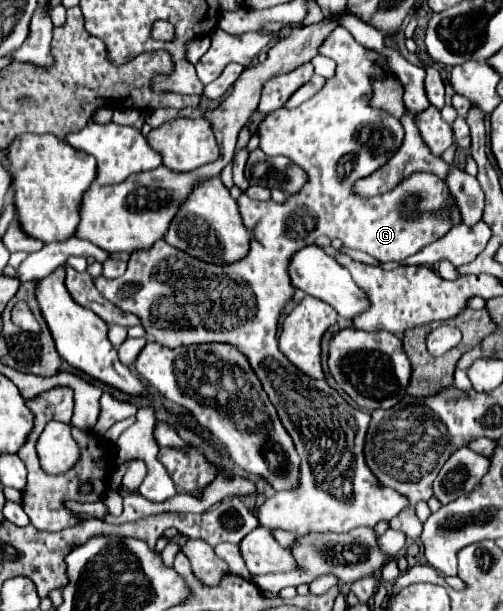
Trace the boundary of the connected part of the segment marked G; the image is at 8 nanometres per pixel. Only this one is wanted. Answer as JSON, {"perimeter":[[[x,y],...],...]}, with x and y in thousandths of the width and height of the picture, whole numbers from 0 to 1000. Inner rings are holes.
{"perimeter":[[[674,43],[650,59],[650,69],[634,75],[634,88],[650,92],[670,105],[670,121],[650,134],[622,160],[602,167],[598,173],[575,180],[547,180],[531,187],[515,203],[515,242],[533,255],[553,254],[579,259],[590,272],[598,272],[614,285],[614,298],[602,311],[586,321],[575,321],[567,334],[551,334],[543,327],[515,331],[499,327],[495,321],[479,318],[471,327],[483,367],[499,383],[499,409],[491,422],[463,432],[412,432],[396,429],[392,422],[364,416],[364,409],[348,409],[328,393],[308,396],[292,409],[268,409],[256,422],[252,445],[241,455],[209,458],[197,452],[189,468],[233,504],[264,511],[280,520],[284,537],[292,540],[296,553],[324,563],[324,566],[376,566],[376,563],[412,563],[412,560],[451,560],[455,566],[471,566],[471,573],[499,592],[511,619],[523,628],[523,638],[539,651],[539,661],[551,668],[555,687],[563,700],[579,710],[586,723],[586,736],[598,750],[594,763],[594,799],[586,802],[555,802],[543,815],[531,815],[519,828],[511,828],[511,851],[515,861],[531,867],[575,867],[586,877],[602,874],[646,874],[646,871],[690,871],[710,861],[746,861],[757,851],[777,851],[793,835],[805,828],[805,818],[773,799],[753,795],[750,782],[738,776],[722,753],[722,720],[738,687],[734,674],[710,671],[690,661],[646,622],[622,622],[594,609],[551,570],[551,524],[559,504],[583,484],[583,468],[571,452],[575,422],[598,409],[602,403],[622,399],[634,386],[674,390],[690,406],[730,412],[753,429],[801,429],[805,422],[829,416],[841,403],[881,390],[897,373],[889,354],[857,354],[877,337],[889,337],[897,324],[885,298],[865,291],[865,285],[817,285],[785,304],[785,311],[742,321],[718,324],[702,318],[698,304],[706,295],[726,291],[753,278],[797,239],[801,232],[801,206],[789,193],[773,190],[761,180],[734,177],[738,160],[738,137],[734,128],[761,128],[777,121],[761,92],[742,82],[722,79],[706,69],[694,49]],[[809,321],[833,321],[833,344],[841,344],[833,360],[797,360],[793,357],[793,331]]]}

